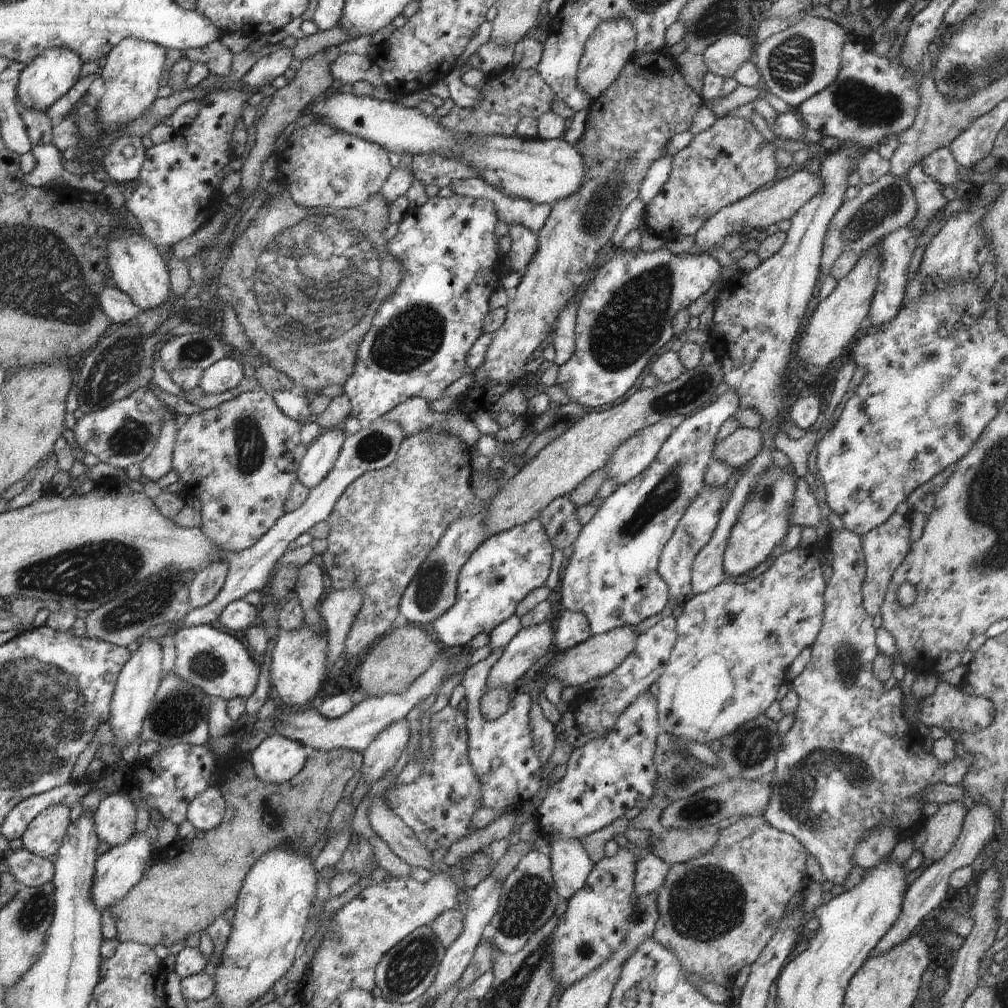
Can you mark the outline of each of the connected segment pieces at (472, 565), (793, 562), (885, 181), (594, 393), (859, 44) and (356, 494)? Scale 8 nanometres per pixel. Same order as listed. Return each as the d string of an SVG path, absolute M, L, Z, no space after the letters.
M539 519L512 527L510 530L486 538L470 555L468 562L460 569L457 582L457 597L454 604L426 628L446 646L462 646L468 650L471 640L478 634L490 634L494 627L515 614L518 603L534 589L546 586L554 548Z
M799 545L795 549L780 554L775 558L770 568L756 578L744 584L738 584L734 580L724 580L718 586L707 590L705 593L694 595L682 608L682 611L675 615L677 620L676 632L677 641L671 650L668 664L665 671L658 679L657 709L658 720L662 732L684 741L694 741L701 745L709 745L712 740L722 740L723 737L732 734L741 724L751 721L757 716L764 715L765 710L778 698L780 685L787 682L787 668L796 660L796 657L805 649L810 648L816 640L823 625L823 614L825 611L824 591L827 585L822 577L823 564L819 559L817 547L803 547Z
M888 173L880 180L860 188L860 194L853 199L845 199L838 208L836 216L831 218L823 242L823 253L819 268L818 284L830 274L836 259L844 251L861 255L867 248L876 246L887 235L902 227L908 227L917 211L917 202L913 188L907 179L901 179Z
M664 247L653 252L627 251L604 263L591 273L590 282L581 289L575 324L575 351L568 362L559 366L556 385L570 396L571 402L586 408L600 408L622 398L648 366L650 358L676 334L672 324L674 315L706 294L724 272L718 259L709 252L675 255Z
M852 34L846 37L841 52L838 78L835 78L829 87L805 100L799 106L807 129L816 130L823 136L834 136L838 138L838 142L854 142L857 146L875 148L886 136L899 135L903 130L912 126L920 104L918 86L914 81L916 76L899 62L899 58L890 61L887 56L877 56L872 51L871 42L871 38L862 38Z
M423 431L422 433L410 435L402 441L402 444L397 452L397 457L394 459L392 464L389 464L386 468L370 471L364 473L362 476L359 476L336 501L333 511L327 518L331 529L327 538L328 548L326 548L326 551L322 554L324 568L326 568L326 572L332 580L332 588L335 588L336 591L348 588L352 585L358 585L359 587L362 587L363 592L362 608L360 608L360 612L356 614L356 618L354 619L350 632L348 633L348 638L345 640L345 652L343 655L348 662L348 671L349 667L357 662L357 659L364 657L374 642L391 630L392 622L394 622L394 620L398 618L398 614L400 614L399 606L403 592L406 590L406 587L410 584L410 582L412 582L414 575L418 572L418 569L422 566L422 563L426 560L426 557L439 544L439 541L446 532L448 525L462 516L468 516L468 514L476 515L479 512L480 507L483 506L483 502L479 501L479 498L474 494L474 491L471 488L471 459L469 444L465 443L458 437L453 437L444 433L437 433L434 431Z

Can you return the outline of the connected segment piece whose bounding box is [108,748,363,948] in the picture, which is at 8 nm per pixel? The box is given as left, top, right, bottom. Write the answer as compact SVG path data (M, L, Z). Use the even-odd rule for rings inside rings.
M347 748L309 750L303 769L288 782L280 784L265 783L255 776L250 766L250 760L232 760L230 774L226 774L226 782L220 788L225 800L222 822L209 830L204 838L190 842L192 849L173 857L167 857L164 853L157 856L155 863L148 865L143 872L142 880L117 905L108 909L116 920L117 939L120 942L132 941L151 948L157 944L170 947L186 939L189 934L206 931L216 918L222 917L228 908L237 903L246 875L262 855L282 847L292 847L308 855L318 839L327 832L327 824L338 801L343 798L346 784L363 766L363 753Z

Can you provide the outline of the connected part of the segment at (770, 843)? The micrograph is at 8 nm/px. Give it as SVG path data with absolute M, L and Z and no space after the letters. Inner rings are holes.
M762 814L746 815L735 824L722 829L714 848L687 863L671 865L657 892L659 917L653 939L674 953L682 971L690 979L701 977L706 983L731 988L738 972L752 964L770 942L784 918L784 908L807 883L804 845L794 835L774 828Z

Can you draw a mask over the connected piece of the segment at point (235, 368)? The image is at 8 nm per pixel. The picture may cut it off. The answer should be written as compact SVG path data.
M226 356L203 370L199 387L205 394L220 394L236 388L244 380L243 361Z

